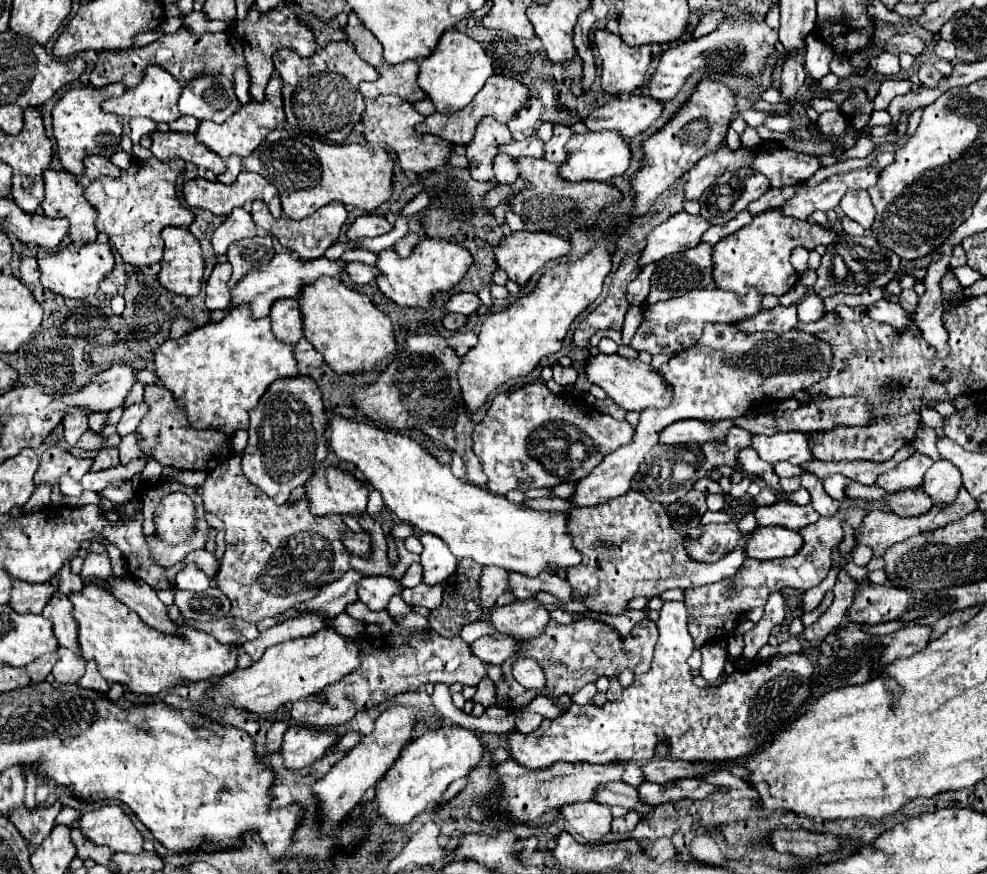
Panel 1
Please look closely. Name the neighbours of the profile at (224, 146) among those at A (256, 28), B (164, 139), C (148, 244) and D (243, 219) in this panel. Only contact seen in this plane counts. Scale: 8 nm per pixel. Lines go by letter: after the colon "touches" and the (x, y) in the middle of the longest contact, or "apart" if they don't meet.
A: touches (264, 90)
B: touches (208, 147)
C: apart
D: apart

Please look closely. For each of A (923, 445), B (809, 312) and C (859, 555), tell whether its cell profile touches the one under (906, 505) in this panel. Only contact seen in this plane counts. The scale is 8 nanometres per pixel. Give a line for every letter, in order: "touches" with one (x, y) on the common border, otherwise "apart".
A: apart
B: apart
C: apart

